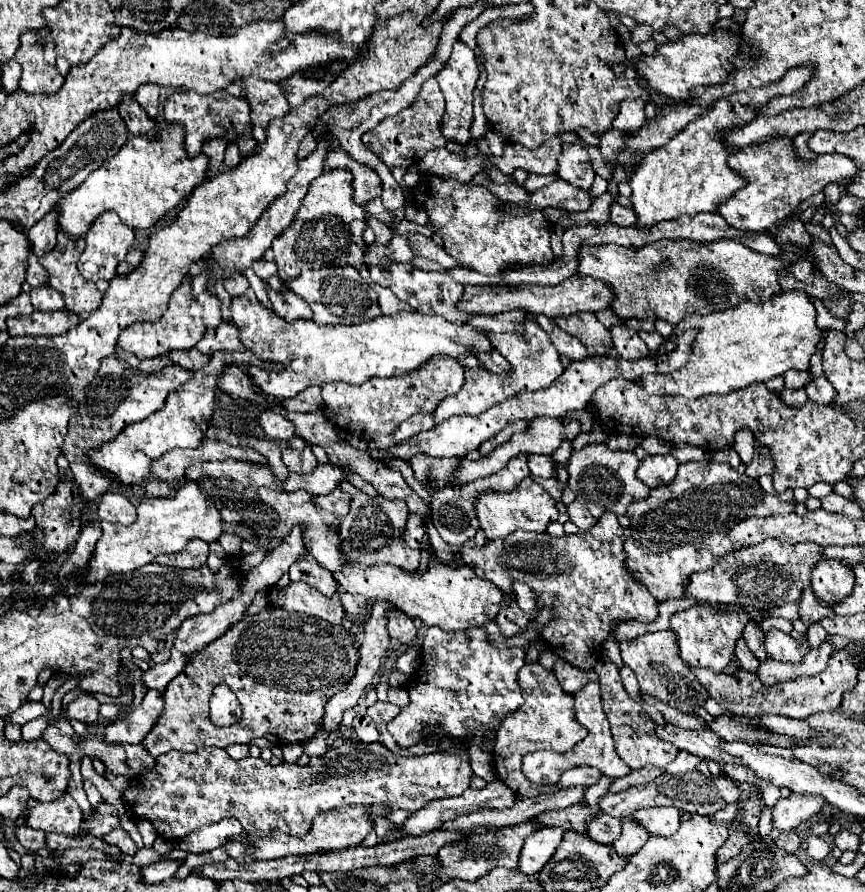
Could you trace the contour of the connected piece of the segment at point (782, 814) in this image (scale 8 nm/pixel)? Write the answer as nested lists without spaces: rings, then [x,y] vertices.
[[[791,793],[789,797],[781,797],[773,807],[773,827],[779,831],[791,831],[801,821],[807,821],[811,815],[819,813],[827,801],[817,795],[807,793]]]

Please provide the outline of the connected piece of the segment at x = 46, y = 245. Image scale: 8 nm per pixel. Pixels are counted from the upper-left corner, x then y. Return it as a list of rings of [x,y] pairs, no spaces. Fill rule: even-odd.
[[[51,211],[49,215],[45,215],[39,223],[35,223],[27,235],[29,235],[29,241],[31,241],[31,251],[41,257],[43,253],[47,253],[49,249],[55,247],[57,243],[57,221],[55,221],[55,211]]]

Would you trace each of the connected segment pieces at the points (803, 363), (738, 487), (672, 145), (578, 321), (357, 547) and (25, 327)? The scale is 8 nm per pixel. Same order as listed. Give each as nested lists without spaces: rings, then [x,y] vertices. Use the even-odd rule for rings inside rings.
[[[785,291],[765,303],[741,301],[735,309],[711,315],[689,315],[681,325],[675,325],[671,337],[651,353],[651,357],[659,357],[661,353],[677,349],[677,335],[695,329],[697,335],[685,367],[669,375],[649,375],[647,391],[653,395],[683,395],[687,399],[697,399],[703,395],[723,395],[745,389],[755,381],[773,379],[789,369],[805,371],[809,369],[809,359],[815,353],[817,343],[823,341],[825,335],[817,329],[815,317],[813,303],[799,291]]]
[[[709,459],[683,463],[683,465],[679,465],[679,473],[673,479],[673,483],[655,487],[655,489],[651,489],[651,495],[647,499],[629,505],[627,517],[629,517],[631,525],[625,529],[625,531],[629,531],[629,535],[625,539],[627,567],[635,579],[645,583],[645,587],[651,591],[651,595],[657,601],[681,599],[685,595],[685,583],[691,573],[707,571],[717,563],[719,557],[739,549],[739,547],[733,547],[733,543],[727,539],[727,531],[735,523],[739,523],[741,519],[747,519],[749,515],[793,513],[793,509],[795,509],[793,503],[783,503],[775,495],[765,493],[755,479],[751,479],[747,475],[739,475],[729,465],[715,463]]]
[[[811,65],[807,67],[799,67],[799,69],[789,69],[785,73],[785,77],[777,83],[771,83],[771,85],[765,85],[761,89],[747,89],[747,91],[737,91],[737,93],[731,93],[729,97],[723,97],[723,99],[717,99],[713,105],[707,107],[707,111],[703,111],[695,121],[691,121],[681,133],[677,133],[667,145],[651,151],[649,155],[643,157],[641,165],[637,167],[637,171],[633,173],[629,185],[633,189],[631,193],[631,207],[635,211],[635,217],[637,217],[637,229],[649,229],[653,225],[657,225],[659,221],[673,221],[673,219],[679,219],[681,215],[697,215],[697,213],[705,213],[705,211],[715,211],[717,205],[721,201],[725,201],[729,197],[729,193],[735,193],[737,189],[745,187],[745,181],[741,179],[739,173],[733,173],[733,169],[727,167],[727,157],[731,153],[735,153],[733,149],[727,149],[721,141],[721,133],[727,131],[727,129],[733,129],[733,127],[743,127],[747,125],[749,121],[753,121],[759,113],[759,109],[773,97],[777,95],[791,95],[795,91],[799,91],[809,79],[813,77],[813,69]]]
[[[592,312],[575,313],[569,317],[557,317],[557,325],[583,341],[598,355],[605,355],[613,347],[609,330],[601,324]]]
[[[357,491],[359,495],[353,495],[351,511],[341,523],[341,537],[345,537],[345,555],[353,557],[359,563],[395,563],[405,569],[419,569],[421,561],[421,551],[411,549],[405,545],[403,531],[405,531],[405,521],[409,515],[409,509],[403,501],[399,499],[385,499],[385,497],[369,497],[363,491]]]
[[[35,311],[31,315],[19,315],[7,319],[7,331],[11,337],[19,335],[35,335],[35,337],[53,337],[69,331],[79,323],[79,315],[65,313],[65,311],[53,311],[53,313],[41,313]]]

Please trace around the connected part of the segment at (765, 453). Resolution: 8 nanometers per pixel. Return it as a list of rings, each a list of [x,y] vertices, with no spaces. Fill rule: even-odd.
[[[765,447],[755,449],[753,461],[751,461],[751,465],[747,467],[745,473],[751,475],[751,477],[755,477],[755,479],[759,479],[761,475],[769,475],[771,471],[773,471],[773,461],[769,457],[769,449],[765,449]]]

